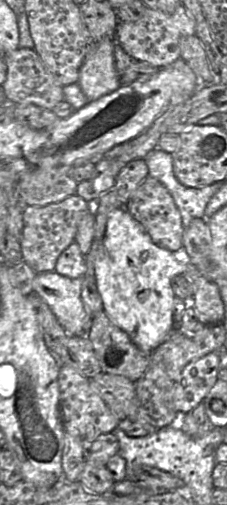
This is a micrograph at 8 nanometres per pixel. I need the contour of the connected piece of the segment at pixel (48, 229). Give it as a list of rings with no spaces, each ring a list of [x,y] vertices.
[[[74,194],[60,202],[45,206],[25,206],[22,211],[23,236],[19,241],[22,260],[36,273],[53,271],[60,254],[74,242],[78,224],[83,215],[93,212],[92,204]]]

